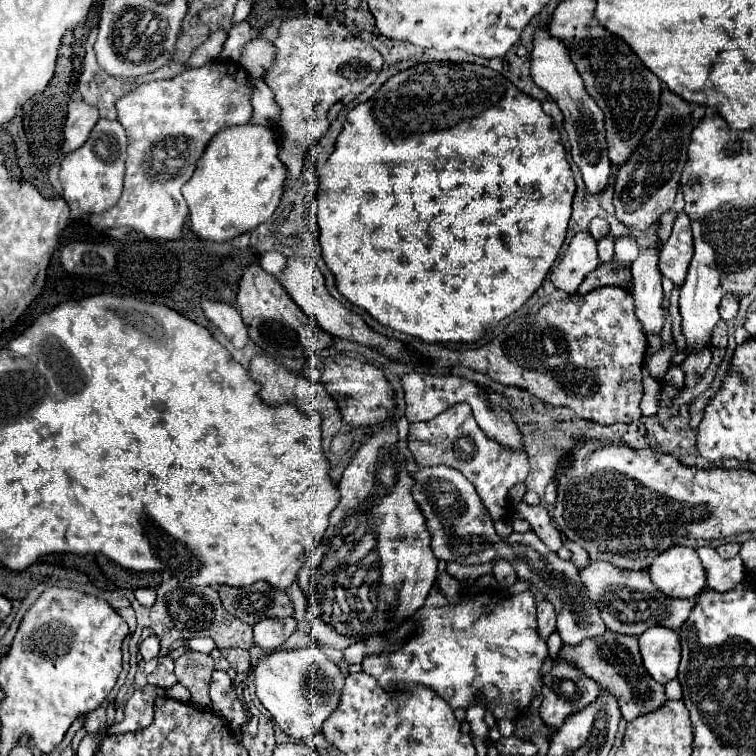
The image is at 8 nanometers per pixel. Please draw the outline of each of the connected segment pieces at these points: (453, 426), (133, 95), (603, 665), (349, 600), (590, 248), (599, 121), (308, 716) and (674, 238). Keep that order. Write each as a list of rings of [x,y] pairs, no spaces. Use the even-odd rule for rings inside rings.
[[[458,403],[442,411],[438,417],[430,421],[410,423],[410,435],[408,435],[408,447],[414,453],[420,467],[432,467],[432,465],[448,465],[458,469],[478,491],[482,503],[486,505],[492,519],[498,519],[506,515],[506,493],[512,485],[524,483],[530,465],[526,459],[526,453],[506,453],[496,441],[490,441],[482,429],[478,429],[478,423],[474,421],[472,409],[466,403]]]
[[[212,61],[204,67],[184,71],[168,81],[144,83],[138,89],[124,95],[116,105],[118,121],[124,125],[128,133],[128,159],[126,159],[122,197],[114,205],[114,209],[108,209],[106,213],[100,215],[90,215],[88,223],[96,231],[128,225],[150,237],[150,219],[154,219],[162,239],[180,239],[180,231],[188,215],[188,207],[180,189],[192,177],[194,165],[214,133],[218,133],[224,127],[248,123],[252,109],[250,109],[250,99],[246,97],[246,81],[248,75],[242,69],[242,65]]]
[[[606,629],[604,635],[588,637],[586,641],[578,645],[562,645],[558,657],[568,661],[570,665],[576,665],[584,675],[596,681],[604,691],[614,695],[618,701],[620,713],[626,721],[632,721],[634,717],[642,713],[650,713],[666,701],[664,687],[646,673],[640,651],[638,651],[638,641],[632,635],[620,635]]]
[[[396,417],[384,421],[380,429],[366,435],[366,439],[360,443],[338,483],[340,503],[330,513],[330,525],[318,547],[322,549],[322,561],[312,573],[298,575],[298,583],[310,601],[306,611],[310,621],[310,637],[328,649],[342,651],[344,647],[378,631],[402,625],[402,621],[412,617],[424,605],[428,591],[436,581],[438,559],[434,557],[430,545],[432,539],[426,527],[426,517],[412,497],[414,477],[406,471],[406,457],[398,451],[396,423]],[[388,609],[392,609],[390,615],[384,613]]]
[[[576,233],[570,239],[566,253],[552,267],[550,279],[558,289],[572,295],[582,283],[582,279],[596,267],[598,267],[596,241],[590,237],[590,233]]]
[[[540,29],[536,33],[534,51],[532,51],[532,79],[534,83],[544,89],[560,107],[564,113],[564,129],[568,133],[568,141],[572,145],[572,159],[580,167],[580,175],[584,179],[586,191],[590,195],[602,193],[610,183],[610,161],[606,151],[606,133],[604,133],[604,113],[598,109],[594,99],[586,93],[582,79],[578,77],[578,71],[574,69],[570,55],[566,53],[566,47],[558,43],[558,39],[552,39],[546,29]]]
[[[306,647],[294,651],[278,651],[260,659],[256,669],[256,695],[260,703],[270,711],[274,723],[294,739],[306,739],[322,729],[326,717],[338,705],[338,697],[342,693],[344,675],[338,665],[332,663],[320,649]],[[318,671],[318,697],[312,697],[308,691],[310,675]]]
[[[678,213],[670,239],[660,247],[660,273],[682,287],[692,261],[692,227],[686,213]]]

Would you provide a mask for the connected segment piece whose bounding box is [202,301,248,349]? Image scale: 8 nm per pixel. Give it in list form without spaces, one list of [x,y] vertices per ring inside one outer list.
[[[204,301],[202,303],[202,311],[206,315],[206,319],[210,319],[212,325],[216,325],[234,347],[242,349],[248,341],[248,333],[246,333],[246,325],[242,323],[240,313],[222,301]]]

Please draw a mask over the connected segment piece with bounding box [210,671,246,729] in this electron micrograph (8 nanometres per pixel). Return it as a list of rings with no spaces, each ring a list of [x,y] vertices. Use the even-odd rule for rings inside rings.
[[[214,671],[212,673],[210,697],[214,703],[212,709],[216,713],[222,713],[226,717],[226,721],[230,721],[232,729],[240,729],[242,723],[246,721],[246,715],[244,715],[244,707],[238,701],[238,697],[234,697],[232,679],[228,677],[226,671]]]

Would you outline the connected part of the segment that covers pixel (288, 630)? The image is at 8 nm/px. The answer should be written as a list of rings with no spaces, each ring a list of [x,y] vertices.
[[[292,617],[282,619],[264,619],[254,625],[254,643],[266,653],[274,651],[282,645],[296,629],[296,621]]]

